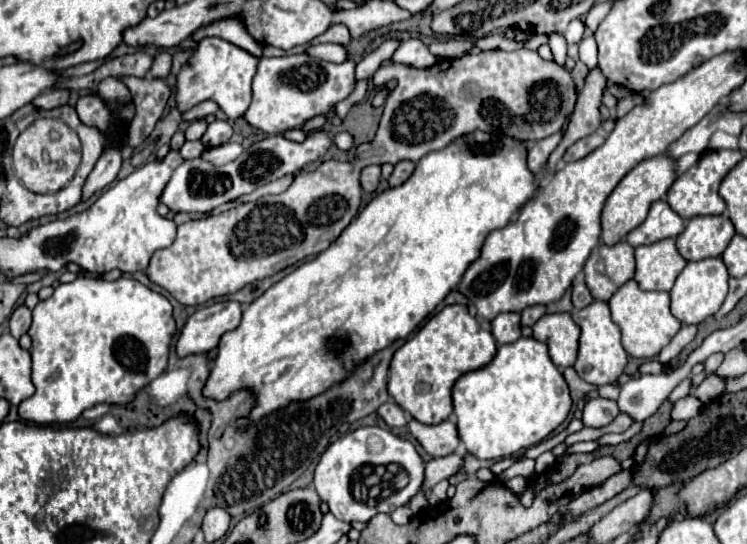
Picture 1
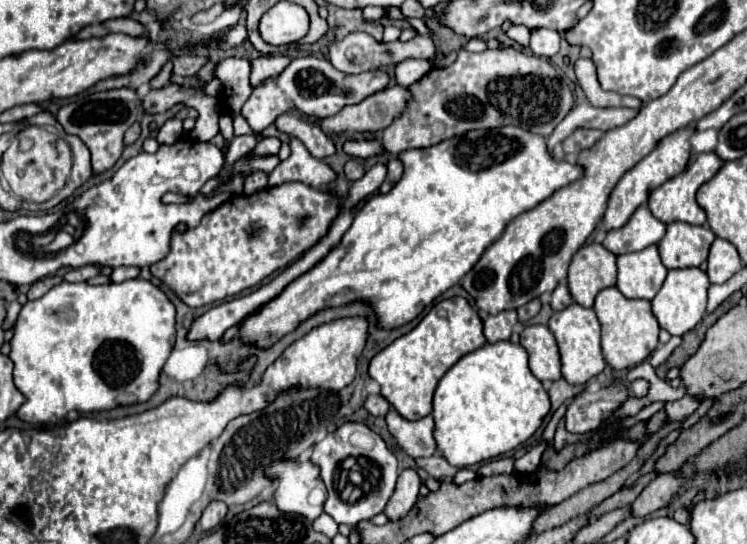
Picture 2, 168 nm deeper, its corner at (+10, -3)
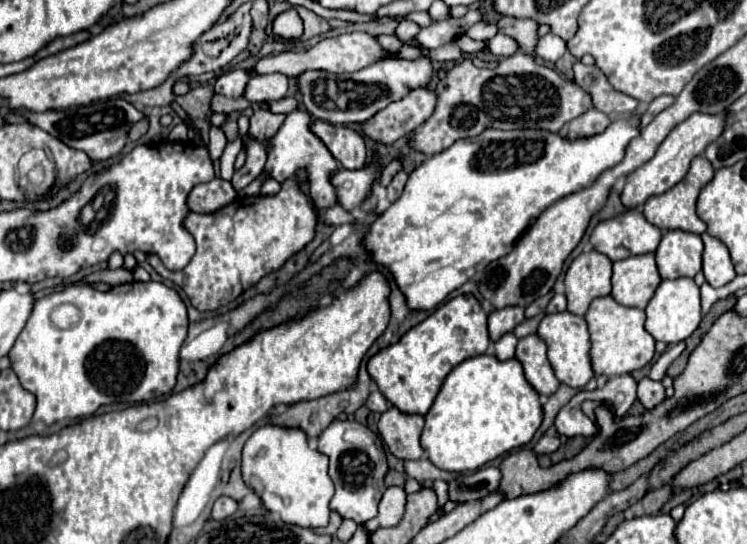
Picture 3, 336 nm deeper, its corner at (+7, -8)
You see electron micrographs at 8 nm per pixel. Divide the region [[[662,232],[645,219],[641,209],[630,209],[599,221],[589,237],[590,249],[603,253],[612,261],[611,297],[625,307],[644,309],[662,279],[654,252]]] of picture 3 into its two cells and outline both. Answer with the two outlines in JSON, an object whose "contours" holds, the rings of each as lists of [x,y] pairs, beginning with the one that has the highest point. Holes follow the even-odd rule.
{"contours":[[[[630,209],[604,221],[599,221],[589,237],[590,249],[603,253],[612,262],[644,253],[654,253],[661,241],[662,232],[645,219],[641,209]]],[[[654,253],[612,262],[611,297],[625,307],[644,309],[661,281]]]]}

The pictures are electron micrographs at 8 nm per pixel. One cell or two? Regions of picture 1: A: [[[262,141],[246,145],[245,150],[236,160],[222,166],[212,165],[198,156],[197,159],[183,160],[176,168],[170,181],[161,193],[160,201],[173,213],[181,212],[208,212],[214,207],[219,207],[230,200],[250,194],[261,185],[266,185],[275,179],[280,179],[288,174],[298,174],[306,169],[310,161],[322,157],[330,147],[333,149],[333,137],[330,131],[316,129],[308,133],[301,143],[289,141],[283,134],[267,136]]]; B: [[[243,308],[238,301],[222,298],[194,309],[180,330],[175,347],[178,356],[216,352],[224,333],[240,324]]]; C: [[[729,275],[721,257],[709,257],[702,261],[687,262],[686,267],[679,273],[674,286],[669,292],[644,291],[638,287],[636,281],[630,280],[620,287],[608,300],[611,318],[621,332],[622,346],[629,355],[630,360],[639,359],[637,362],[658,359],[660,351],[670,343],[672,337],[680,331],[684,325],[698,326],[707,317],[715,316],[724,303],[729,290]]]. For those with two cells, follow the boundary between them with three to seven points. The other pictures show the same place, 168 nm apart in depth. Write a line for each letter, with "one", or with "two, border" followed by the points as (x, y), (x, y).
A: one
B: one
C: two, border (669, 292), (669, 310), (682, 326)

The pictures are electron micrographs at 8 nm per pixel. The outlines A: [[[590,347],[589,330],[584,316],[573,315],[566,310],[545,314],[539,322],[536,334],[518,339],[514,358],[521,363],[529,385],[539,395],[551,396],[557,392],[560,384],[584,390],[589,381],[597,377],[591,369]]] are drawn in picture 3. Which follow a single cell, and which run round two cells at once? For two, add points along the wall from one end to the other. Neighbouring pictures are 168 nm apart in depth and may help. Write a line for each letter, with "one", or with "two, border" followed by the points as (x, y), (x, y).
A: two, border (536, 334), (545, 346), (545, 355), (549, 366), (560, 383)

